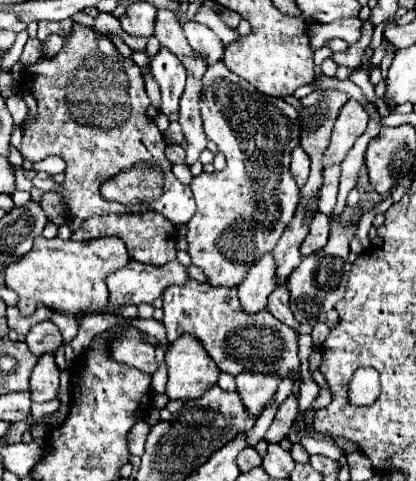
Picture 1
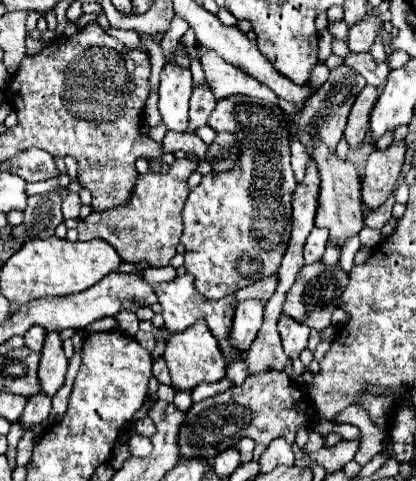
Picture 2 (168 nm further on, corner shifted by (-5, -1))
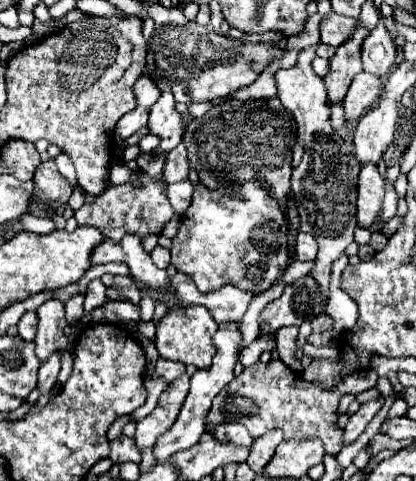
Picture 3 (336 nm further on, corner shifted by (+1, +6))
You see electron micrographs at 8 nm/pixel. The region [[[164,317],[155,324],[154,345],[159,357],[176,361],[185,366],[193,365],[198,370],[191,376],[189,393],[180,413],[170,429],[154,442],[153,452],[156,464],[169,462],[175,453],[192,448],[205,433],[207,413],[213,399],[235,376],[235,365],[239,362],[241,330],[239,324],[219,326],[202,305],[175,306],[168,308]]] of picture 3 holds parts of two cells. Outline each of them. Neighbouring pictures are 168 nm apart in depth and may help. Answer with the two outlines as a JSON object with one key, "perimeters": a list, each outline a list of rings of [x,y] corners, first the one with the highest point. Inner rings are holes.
{"perimeters":[[[[202,305],[175,306],[168,308],[164,317],[155,324],[154,345],[159,357],[176,361],[185,366],[193,365],[198,370],[206,370],[212,364],[217,350],[214,346],[213,335],[218,331],[219,325],[214,321],[210,312]]],[[[228,324],[219,326],[218,331],[213,335],[214,346],[217,350],[215,357],[212,358],[210,368],[206,370],[196,370],[194,375],[191,376],[191,383],[189,386],[189,393],[184,400],[184,404],[180,409],[180,413],[174,421],[170,429],[162,433],[154,442],[153,452],[156,464],[169,462],[175,453],[185,451],[192,448],[198,439],[205,433],[205,424],[207,423],[207,413],[210,412],[213,399],[230,381],[233,381],[235,376],[235,365],[239,362],[239,352],[241,344],[241,330],[239,324]]]]}

